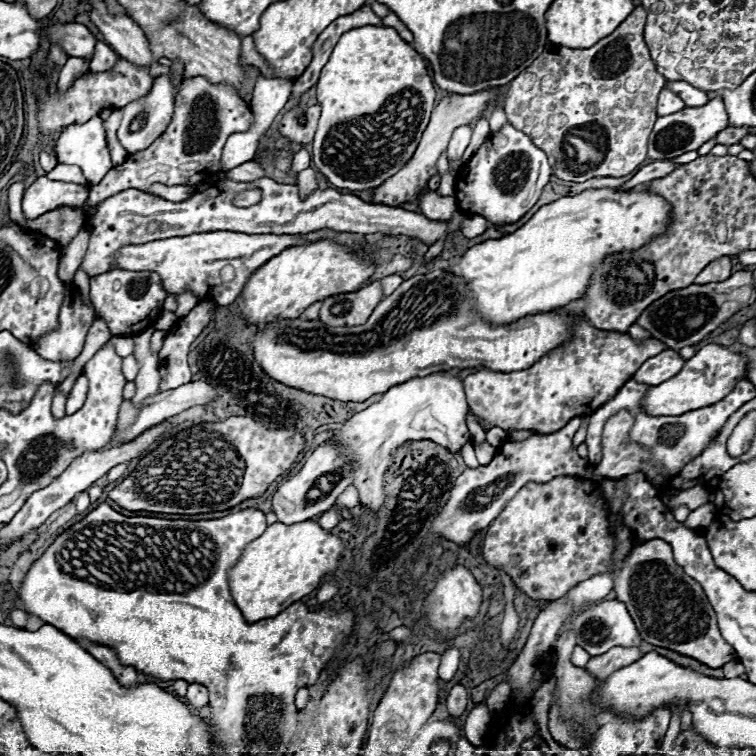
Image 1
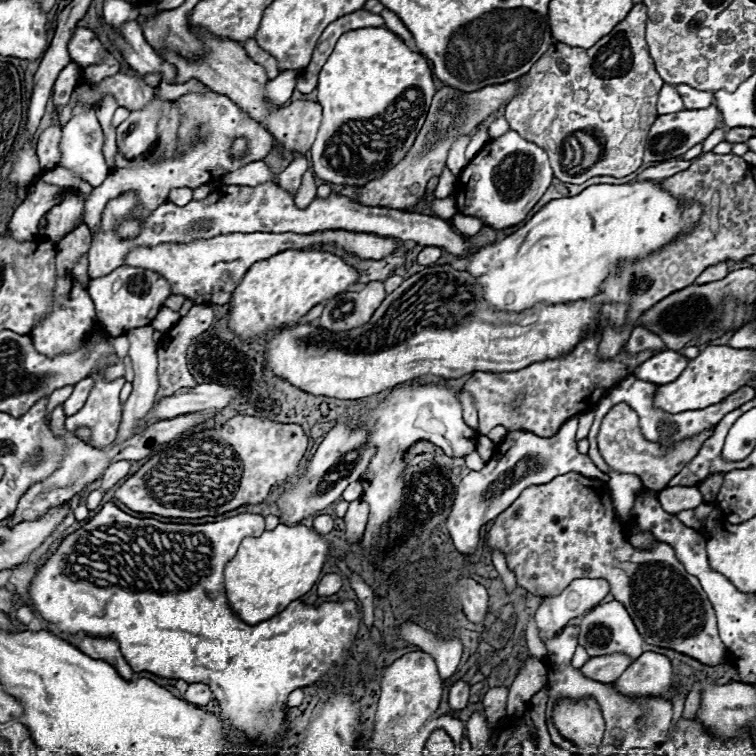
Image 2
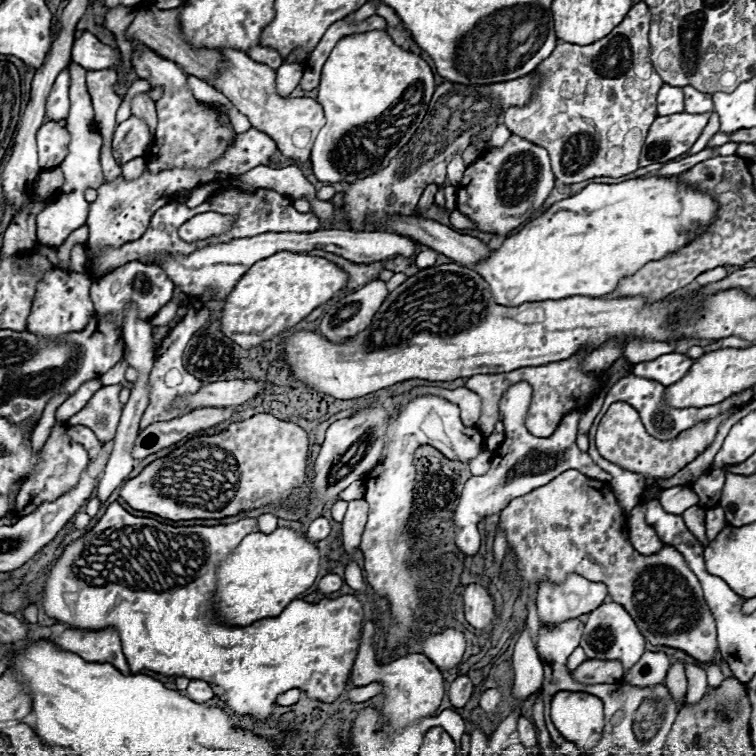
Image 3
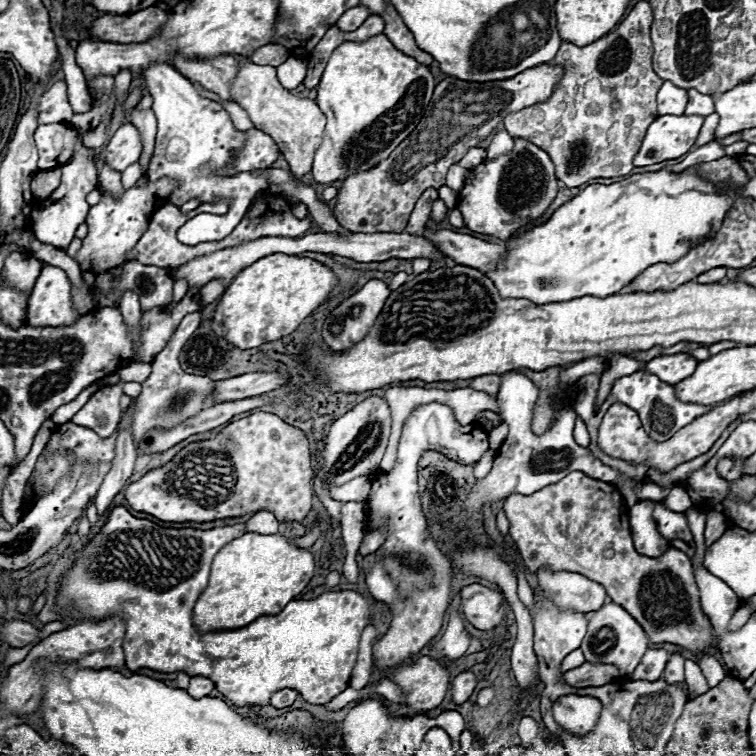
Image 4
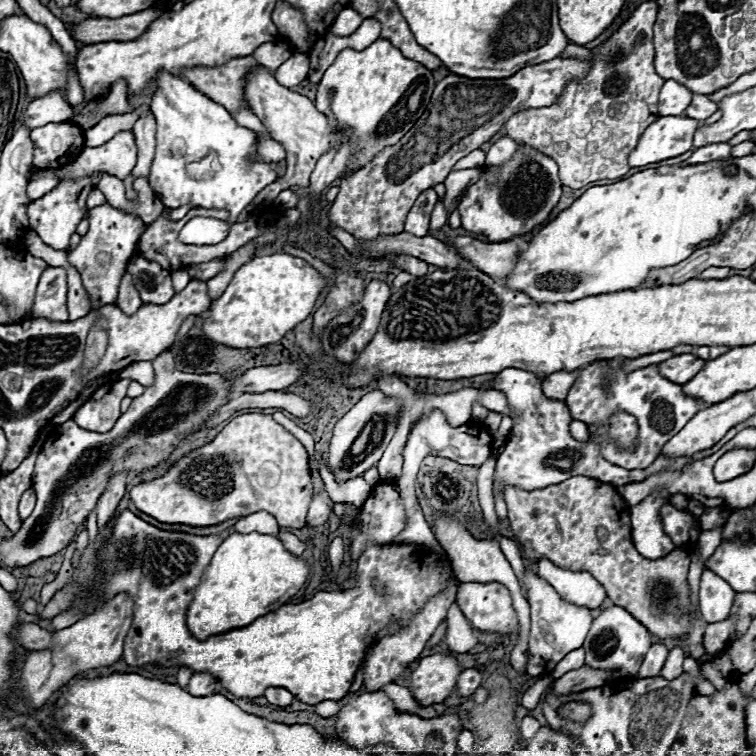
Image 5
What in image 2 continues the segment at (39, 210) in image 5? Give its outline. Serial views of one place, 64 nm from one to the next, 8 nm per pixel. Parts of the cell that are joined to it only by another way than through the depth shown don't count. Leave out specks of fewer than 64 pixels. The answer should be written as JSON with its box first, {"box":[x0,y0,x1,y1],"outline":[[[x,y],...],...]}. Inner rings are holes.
{"box":[38,104,108,244],"outline":[[[76,104],[76,108],[72,110],[70,122],[62,128],[60,166],[72,170],[80,180],[90,182],[92,186],[100,186],[104,182],[104,176],[108,176],[108,166],[104,162],[104,156],[102,156],[102,144],[104,144],[104,136],[102,136],[102,128],[96,120],[94,110],[86,108],[84,104]],[[78,194],[66,196],[60,204],[56,204],[54,208],[50,208],[46,214],[46,226],[40,228],[38,236],[42,240],[48,240],[52,244],[58,244],[68,232],[72,232],[74,228],[78,228],[82,224],[84,218],[84,199]]]}

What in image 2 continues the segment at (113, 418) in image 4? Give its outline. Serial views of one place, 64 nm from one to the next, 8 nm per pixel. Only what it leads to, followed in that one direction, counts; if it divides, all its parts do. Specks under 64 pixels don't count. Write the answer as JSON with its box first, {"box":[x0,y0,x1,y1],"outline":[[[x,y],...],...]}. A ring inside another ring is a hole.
{"box":[66,366,124,448],"outline":[[[102,366],[92,370],[92,378],[96,380],[96,386],[92,388],[84,408],[74,416],[66,418],[66,430],[74,432],[76,428],[86,426],[92,430],[90,444],[102,448],[116,440],[116,432],[122,416],[122,404],[118,394],[124,384],[124,378],[106,382]]]}

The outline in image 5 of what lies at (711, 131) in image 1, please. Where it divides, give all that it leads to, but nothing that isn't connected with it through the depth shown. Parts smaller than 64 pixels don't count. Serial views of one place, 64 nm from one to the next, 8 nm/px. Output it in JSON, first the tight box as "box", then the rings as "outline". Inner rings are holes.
{"box":[628,116,698,168],"outline":[[[658,116],[640,136],[636,148],[628,154],[630,168],[662,162],[692,150],[692,136],[698,120],[684,116]]]}

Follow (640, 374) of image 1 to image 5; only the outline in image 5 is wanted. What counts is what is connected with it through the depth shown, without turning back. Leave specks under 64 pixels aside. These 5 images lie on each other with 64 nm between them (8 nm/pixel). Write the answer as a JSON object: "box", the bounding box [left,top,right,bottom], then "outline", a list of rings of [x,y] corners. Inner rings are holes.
{"box":[658,354,706,384],"outline":[[[678,354],[662,364],[658,364],[658,370],[664,378],[676,382],[676,384],[686,384],[704,368],[706,360],[700,360],[694,354]]]}

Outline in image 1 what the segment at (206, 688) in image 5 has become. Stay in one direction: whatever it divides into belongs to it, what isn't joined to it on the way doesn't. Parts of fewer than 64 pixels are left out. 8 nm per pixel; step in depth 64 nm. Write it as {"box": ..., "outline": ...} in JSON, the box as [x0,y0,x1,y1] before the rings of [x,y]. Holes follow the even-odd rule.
{"box":[184,684,208,710],"outline":[[[190,684],[184,700],[186,700],[192,708],[200,710],[202,706],[208,704],[208,690],[206,690],[202,684]]]}

